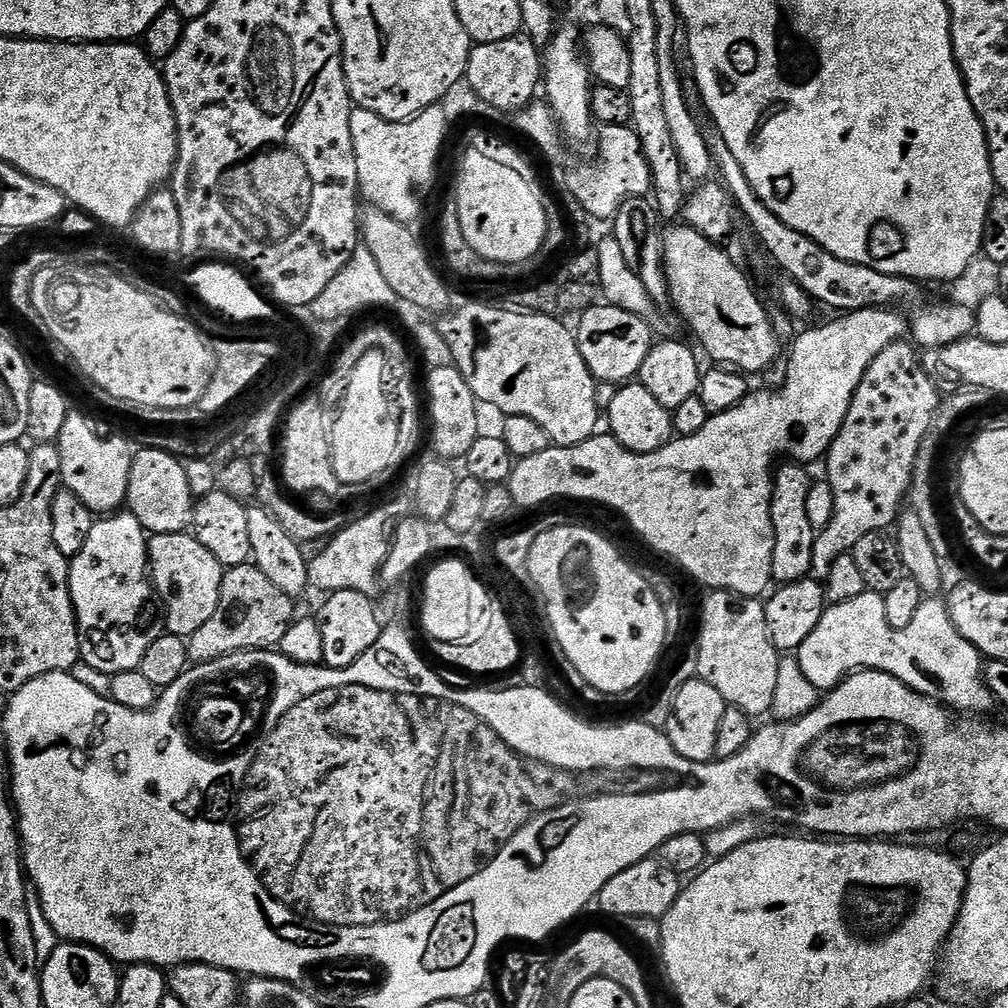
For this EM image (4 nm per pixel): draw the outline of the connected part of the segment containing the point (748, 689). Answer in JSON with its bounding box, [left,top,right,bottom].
[696,590,782,718]

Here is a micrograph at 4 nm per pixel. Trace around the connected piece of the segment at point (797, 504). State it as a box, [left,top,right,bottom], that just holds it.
[770,462,818,585]

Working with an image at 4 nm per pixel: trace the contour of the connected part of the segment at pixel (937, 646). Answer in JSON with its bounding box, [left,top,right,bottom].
[795,590,994,714]

